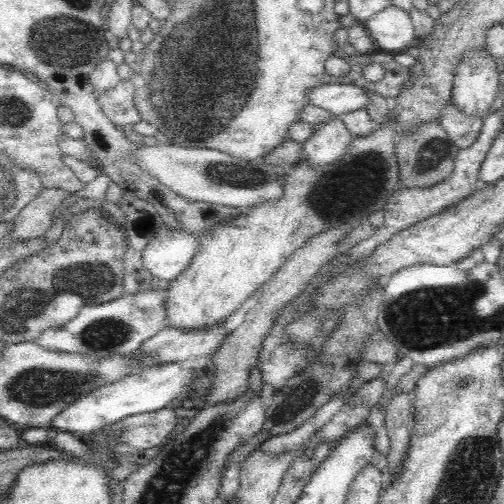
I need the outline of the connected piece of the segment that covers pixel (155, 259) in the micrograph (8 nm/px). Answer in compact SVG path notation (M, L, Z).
M162 225L162 230L152 238L143 252L143 265L152 276L161 280L173 281L196 256L199 248L198 238L184 230L169 230Z

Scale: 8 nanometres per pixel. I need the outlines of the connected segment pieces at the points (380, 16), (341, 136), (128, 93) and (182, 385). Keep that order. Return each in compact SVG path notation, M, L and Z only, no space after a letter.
M395 5L373 14L364 26L378 50L385 53L404 53L416 38L409 13Z
M339 116L317 124L313 135L303 143L305 160L317 168L336 165L337 160L346 152L352 137Z
M120 79L114 88L105 90L96 97L102 112L115 125L134 125L141 120L135 105L135 86L131 79Z
M175 362L138 367L126 378L94 388L88 394L74 400L72 404L68 404L66 408L62 408L62 412L52 420L50 427L57 428L58 431L72 432L78 437L88 436L128 416L164 408L178 394L190 388L192 376L194 376L194 369L184 369Z

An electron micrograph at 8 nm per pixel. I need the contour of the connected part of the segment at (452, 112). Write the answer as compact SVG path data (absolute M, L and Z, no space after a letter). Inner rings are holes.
M448 101L441 110L439 123L448 133L448 138L458 148L468 148L476 142L483 125L483 118L480 116L466 115L460 111L452 101Z

